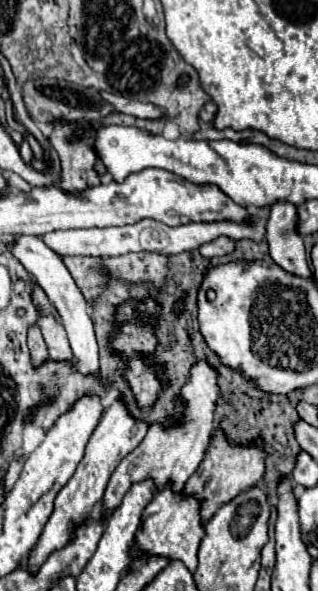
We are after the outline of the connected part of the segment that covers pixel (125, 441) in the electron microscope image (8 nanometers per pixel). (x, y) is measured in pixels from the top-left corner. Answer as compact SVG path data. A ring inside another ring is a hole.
M118 395L114 399L114 403L104 411L98 427L94 429L94 433L90 435L90 441L86 445L86 453L84 453L84 459L80 461L80 465L76 467L76 473L72 475L72 479L60 489L58 497L56 497L56 503L54 503L54 513L52 517L48 519L36 547L32 549L30 553L30 559L28 559L28 571L34 573L42 563L44 559L56 551L56 549L62 549L70 539L72 539L72 533L74 533L74 523L78 523L78 519L86 519L86 515L92 513L94 505L102 499L104 495L104 489L108 485L108 479L110 475L114 473L114 469L118 467L118 463L144 439L148 431L148 423L142 421L142 419L136 419L134 415L130 415L128 411L128 405L126 401L122 399L122 395Z

